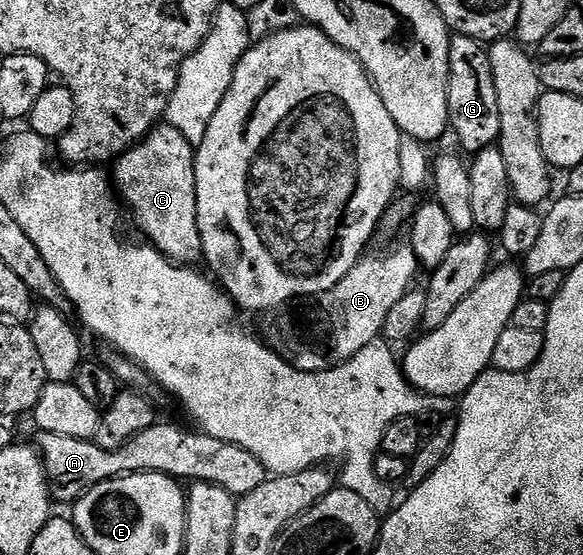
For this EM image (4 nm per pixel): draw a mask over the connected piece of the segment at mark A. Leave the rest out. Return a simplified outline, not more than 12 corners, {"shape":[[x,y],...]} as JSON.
{"shape":[[158,421],[113,451],[40,431],[57,504],[139,471],[254,493],[242,445]]}

